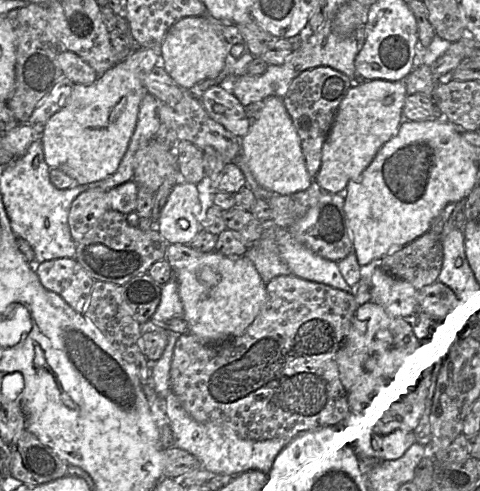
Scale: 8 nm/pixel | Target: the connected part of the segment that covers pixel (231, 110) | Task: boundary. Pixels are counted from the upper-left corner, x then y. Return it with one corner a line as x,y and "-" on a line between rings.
220,85
211,86
202,93
201,102
208,115
232,134
242,138
248,133
251,123
246,117
245,107
229,89

